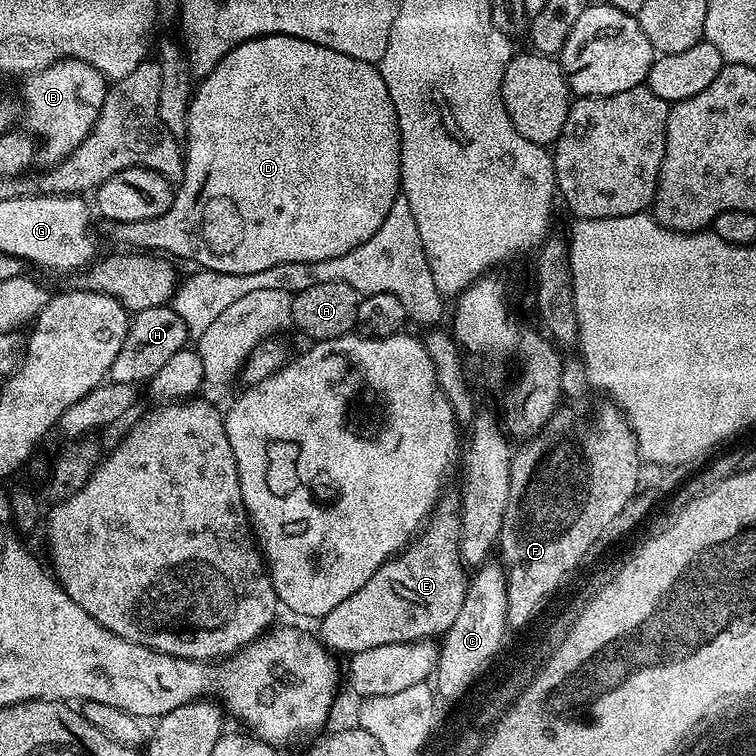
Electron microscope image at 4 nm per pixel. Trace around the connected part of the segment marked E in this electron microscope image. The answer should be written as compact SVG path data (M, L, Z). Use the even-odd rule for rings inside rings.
M441 499L438 511L407 548L387 560L346 602L338 602L320 621L318 639L333 653L361 652L387 644L443 637L454 626L470 583L460 559L460 514L455 499Z

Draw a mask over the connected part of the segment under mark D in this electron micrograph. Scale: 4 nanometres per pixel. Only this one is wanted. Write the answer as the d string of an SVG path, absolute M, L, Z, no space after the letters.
M256 36L253 40L242 42L234 50L226 53L216 63L214 70L210 70L203 76L199 83L195 85L192 101L188 107L188 139L183 145L182 151L184 153L184 177L178 181L178 187L172 197L170 210L166 210L166 214L162 214L153 220L130 222L129 224L126 222L109 223L107 225L108 236L112 240L117 240L120 244L129 244L132 247L129 249L132 250L155 250L157 253L167 254L172 258L181 256L184 260L193 260L196 266L210 272L258 274L258 270L270 270L270 266L278 266L279 264L322 262L330 258L338 258L342 254L354 250L354 246L362 246L362 242L366 242L366 238L370 238L370 234L374 234L374 230L378 230L378 226L382 226L382 222L386 222L386 214L390 214L397 196L401 195L402 192L400 187L400 131L398 130L398 118L394 110L394 102L390 102L390 90L386 90L386 82L382 82L382 74L379 67L376 64L368 64L358 58L350 58L350 54L338 54L338 50L330 50L326 46L318 46L314 42L306 42L302 38L294 38L293 36Z

